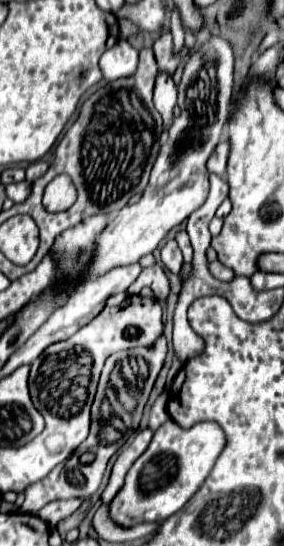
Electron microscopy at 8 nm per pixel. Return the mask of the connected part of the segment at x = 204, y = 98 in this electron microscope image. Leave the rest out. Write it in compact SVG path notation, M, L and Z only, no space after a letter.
M212 38L210 42L206 42L204 46L194 48L194 52L190 54L188 62L184 64L184 76L178 88L178 106L182 108L182 114L174 120L174 124L168 130L168 138L164 138L162 150L154 162L154 168L150 172L150 182L140 198L140 202L136 204L128 204L124 206L118 216L102 230L102 234L98 234L96 244L94 244L94 252L92 258L88 260L86 268L82 272L78 272L78 276L68 276L68 274L56 274L56 278L52 280L50 288L56 290L64 290L66 286L70 288L78 288L94 278L100 278L102 274L118 268L118 266L128 266L128 264L136 264L142 256L152 254L160 240L180 222L184 222L194 210L198 210L202 206L202 202L208 196L208 170L206 170L206 160L212 154L212 150L216 148L216 144L220 142L220 134L222 134L222 126L226 122L228 116L228 106L230 106L230 96L232 96L232 72L234 72L234 54L232 54L232 46L230 42L222 40L222 38Z

